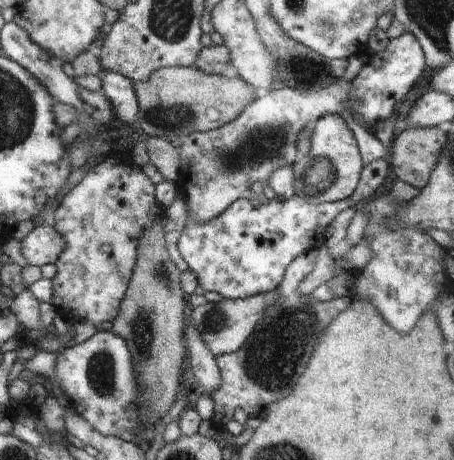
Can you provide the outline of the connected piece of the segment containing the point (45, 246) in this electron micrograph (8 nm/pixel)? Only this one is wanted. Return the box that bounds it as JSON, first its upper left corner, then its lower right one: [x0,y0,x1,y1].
[21,223,67,267]

